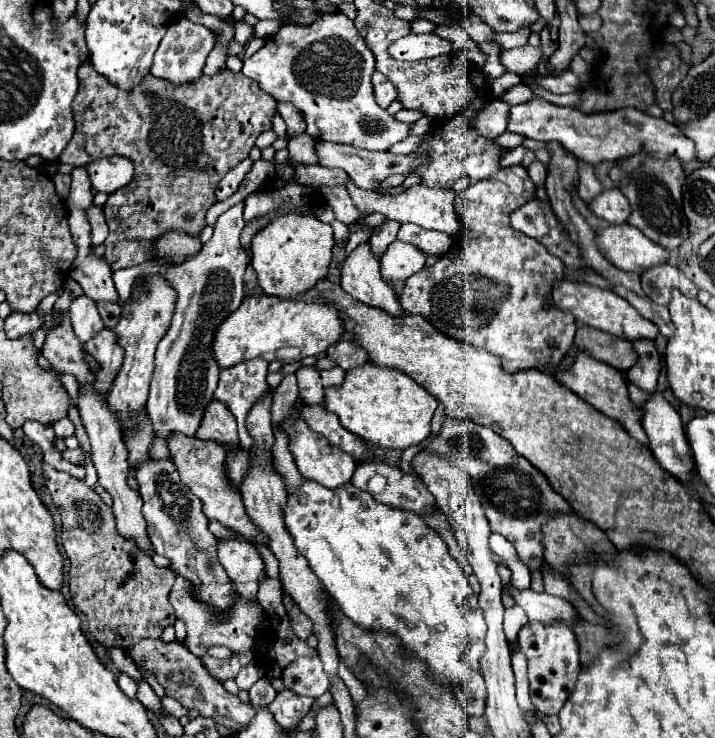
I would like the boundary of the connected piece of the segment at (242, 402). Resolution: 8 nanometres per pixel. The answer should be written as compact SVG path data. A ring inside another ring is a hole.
M248 360L220 370L220 382L214 396L222 404L226 404L228 410L238 420L240 444L244 450L252 446L250 434L246 432L244 426L246 414L254 406L254 402L268 392L266 374L268 374L268 362L264 360Z

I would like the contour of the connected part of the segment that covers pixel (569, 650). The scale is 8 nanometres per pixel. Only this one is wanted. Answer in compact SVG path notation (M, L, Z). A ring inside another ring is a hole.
M528 622L518 632L520 648L528 660L528 684L530 698L542 716L558 714L562 704L574 690L576 678L580 674L580 656L578 656L578 640L574 630L568 626L544 626L544 622Z

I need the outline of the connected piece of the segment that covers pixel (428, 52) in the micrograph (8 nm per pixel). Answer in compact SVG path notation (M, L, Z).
M408 34L390 46L390 54L396 60L408 62L436 58L448 52L452 52L452 44L436 34Z

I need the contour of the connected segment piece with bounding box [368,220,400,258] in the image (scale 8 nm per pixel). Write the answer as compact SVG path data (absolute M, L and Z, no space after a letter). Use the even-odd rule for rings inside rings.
M388 220L386 224L374 228L374 234L372 234L370 242L368 242L368 244L370 244L370 250L372 250L374 256L380 258L380 256L384 254L384 250L396 240L398 228L400 228L400 224L398 224L398 222L392 222L392 220Z

